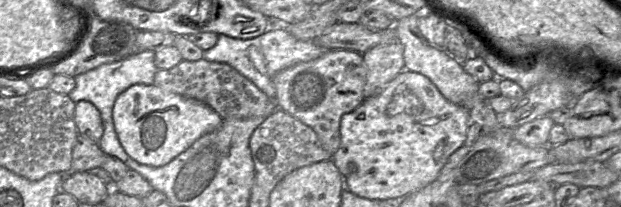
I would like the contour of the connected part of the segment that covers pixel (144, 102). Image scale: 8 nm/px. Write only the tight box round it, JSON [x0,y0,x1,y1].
[112,84,223,167]

